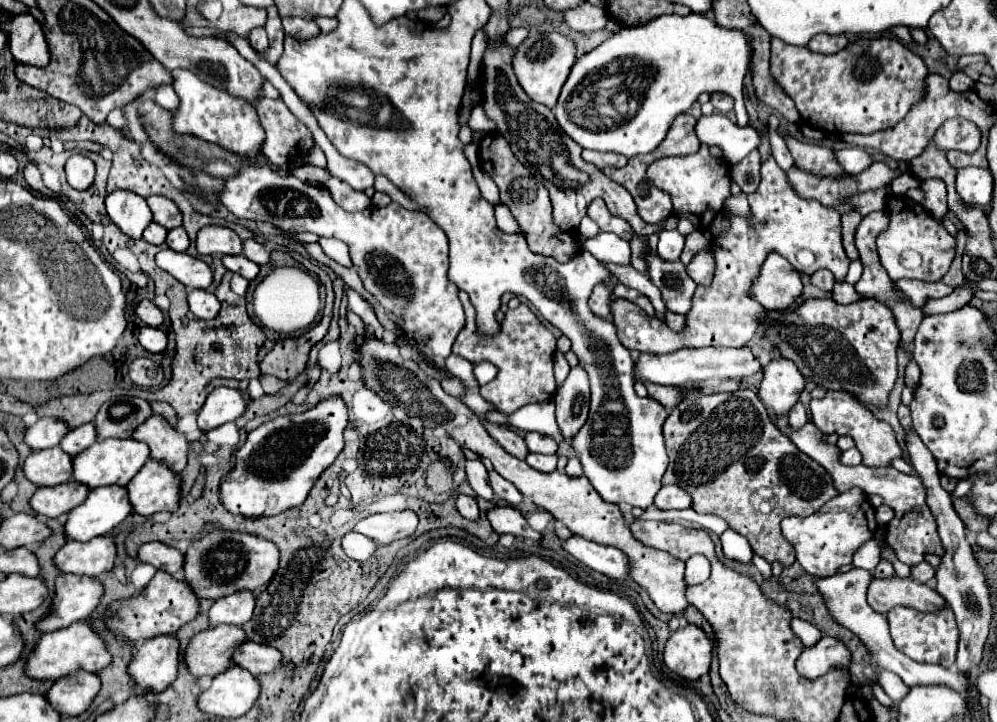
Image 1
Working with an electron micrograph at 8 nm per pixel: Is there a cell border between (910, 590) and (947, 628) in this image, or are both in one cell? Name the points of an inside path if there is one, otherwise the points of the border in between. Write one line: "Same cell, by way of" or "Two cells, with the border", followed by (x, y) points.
Two cells, with the border (886, 614), (896, 606), (912, 607), (925, 613), (938, 611), (946, 606)

